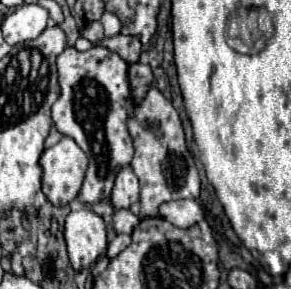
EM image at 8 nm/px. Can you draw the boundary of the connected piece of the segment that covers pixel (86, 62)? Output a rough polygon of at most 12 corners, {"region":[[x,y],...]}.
{"region":[[58,55],[56,129],[88,155],[78,199],[110,197],[134,147],[128,63]]}

